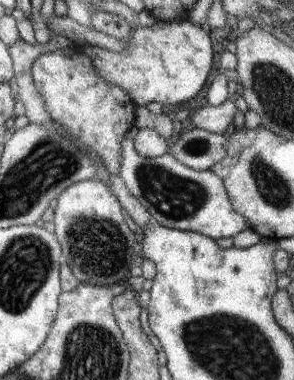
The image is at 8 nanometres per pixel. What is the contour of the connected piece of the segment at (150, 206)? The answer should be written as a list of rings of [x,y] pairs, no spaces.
[[[131,127],[119,147],[119,174],[127,191],[147,210],[153,222],[174,230],[192,231],[212,240],[233,237],[249,229],[249,222],[233,211],[221,179],[211,171],[194,171],[177,162],[171,154],[143,157],[133,147],[132,139],[138,131]]]

